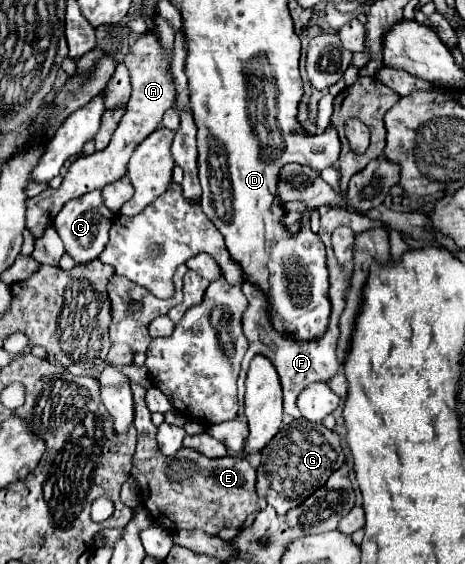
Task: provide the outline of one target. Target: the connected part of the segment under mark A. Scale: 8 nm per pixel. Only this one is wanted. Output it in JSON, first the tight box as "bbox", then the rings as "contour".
{"bbox":[25,34,177,238],"contour":[[[141,34],[141,38],[129,48],[123,64],[131,72],[131,84],[133,84],[133,96],[127,104],[127,110],[119,122],[119,128],[115,130],[109,146],[101,152],[95,152],[85,158],[77,158],[71,168],[67,170],[61,186],[51,192],[51,188],[45,188],[39,196],[27,200],[27,214],[25,214],[25,226],[33,234],[33,238],[39,238],[43,230],[53,222],[53,218],[59,214],[59,210],[65,206],[65,202],[79,198],[91,190],[103,190],[107,184],[119,180],[125,176],[127,162],[139,146],[151,132],[155,132],[161,124],[161,116],[165,110],[169,110],[175,104],[177,98],[177,86],[171,76],[171,64],[173,64],[173,50],[165,50],[159,38],[155,34]]]}

